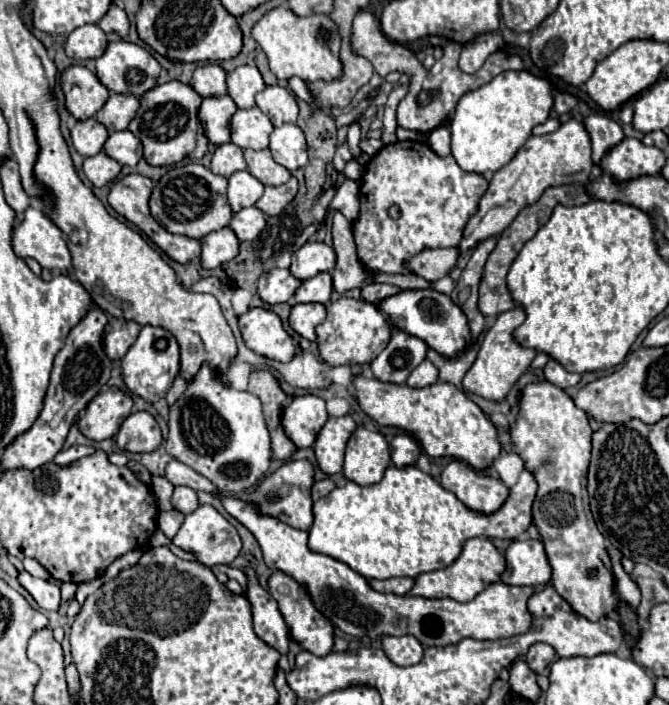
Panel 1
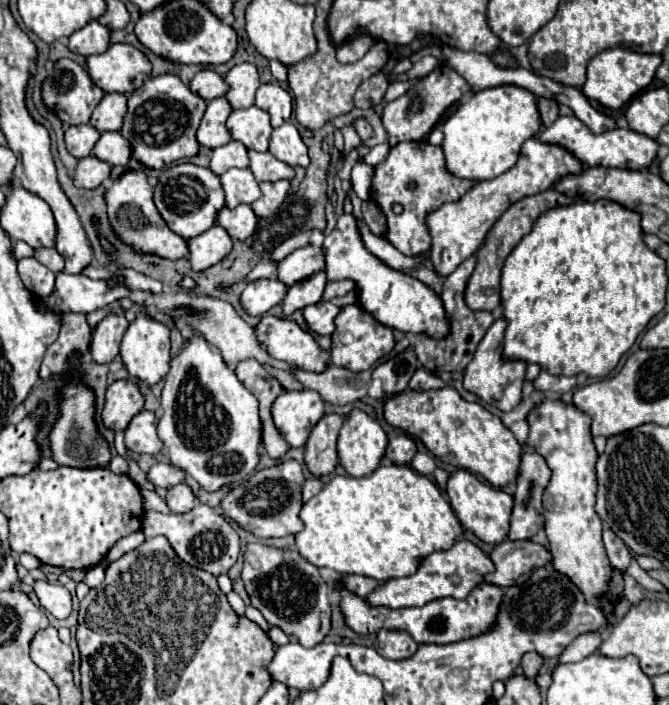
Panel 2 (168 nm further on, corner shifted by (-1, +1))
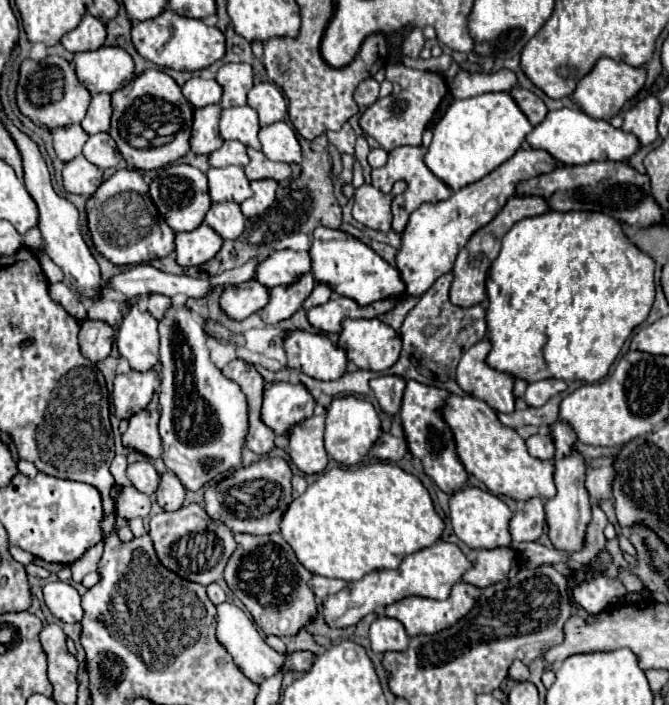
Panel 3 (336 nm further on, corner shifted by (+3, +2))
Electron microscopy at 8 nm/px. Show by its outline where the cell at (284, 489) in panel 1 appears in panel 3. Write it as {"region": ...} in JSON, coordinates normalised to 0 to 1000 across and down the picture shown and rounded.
{"region":[[[392,648],[377,660],[359,662],[344,671],[329,685],[305,696],[308,728],[317,736],[332,739],[347,756],[374,756],[374,759],[404,759],[419,753],[419,733],[425,722],[436,713],[433,691],[436,668],[430,657],[419,648]]]}

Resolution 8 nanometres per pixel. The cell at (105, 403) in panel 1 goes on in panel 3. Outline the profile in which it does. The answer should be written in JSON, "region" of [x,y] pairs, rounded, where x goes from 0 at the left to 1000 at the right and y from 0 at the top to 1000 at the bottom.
{"region":[[[191,526],[170,538],[170,574],[176,594],[191,594],[194,589],[218,580],[233,549],[239,546],[236,529],[224,526]]]}

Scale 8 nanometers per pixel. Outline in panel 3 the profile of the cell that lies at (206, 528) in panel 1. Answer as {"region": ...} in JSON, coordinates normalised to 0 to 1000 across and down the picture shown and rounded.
{"region":[[[278,716],[257,728],[242,725],[224,736],[224,753],[221,753],[227,773],[233,779],[233,787],[239,799],[260,810],[266,818],[299,827],[311,833],[320,824],[332,821],[332,810],[341,799],[341,790],[353,779],[353,767],[347,762],[347,753],[329,742],[311,733],[311,728],[299,716]]]}

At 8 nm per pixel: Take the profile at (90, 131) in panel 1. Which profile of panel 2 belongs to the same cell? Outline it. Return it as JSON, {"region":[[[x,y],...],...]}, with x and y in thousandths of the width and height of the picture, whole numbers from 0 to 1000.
{"region":[[[126,176],[126,179],[102,179],[99,182],[99,210],[108,221],[114,224],[129,224],[138,218],[143,201],[149,196],[149,187],[135,179],[135,176]]]}

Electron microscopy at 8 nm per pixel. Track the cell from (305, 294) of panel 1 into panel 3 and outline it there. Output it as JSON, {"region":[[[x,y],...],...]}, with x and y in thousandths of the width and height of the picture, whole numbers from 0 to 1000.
{"region":[[[466,387],[451,390],[445,399],[422,407],[404,410],[404,427],[401,433],[389,441],[389,450],[395,458],[407,461],[425,452],[433,452],[454,430],[454,424],[466,416],[469,410],[469,393]]]}

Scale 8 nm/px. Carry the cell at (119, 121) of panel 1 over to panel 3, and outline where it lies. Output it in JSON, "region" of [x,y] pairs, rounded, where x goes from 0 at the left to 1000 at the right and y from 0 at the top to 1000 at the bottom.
{"region":[[[146,132],[146,135],[138,138],[132,160],[129,160],[129,166],[123,169],[120,177],[132,191],[141,191],[141,189],[149,189],[149,186],[161,186],[164,163],[167,163],[164,135],[161,132]]]}

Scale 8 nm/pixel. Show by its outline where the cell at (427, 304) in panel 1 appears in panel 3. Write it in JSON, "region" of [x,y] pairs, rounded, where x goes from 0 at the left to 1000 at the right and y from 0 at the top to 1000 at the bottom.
{"region":[[[472,325],[463,348],[463,367],[472,401],[487,401],[496,413],[529,424],[535,433],[553,433],[556,427],[568,427],[574,421],[595,421],[598,416],[604,416],[604,401],[598,399],[592,382],[538,339],[514,330],[511,325]]]}

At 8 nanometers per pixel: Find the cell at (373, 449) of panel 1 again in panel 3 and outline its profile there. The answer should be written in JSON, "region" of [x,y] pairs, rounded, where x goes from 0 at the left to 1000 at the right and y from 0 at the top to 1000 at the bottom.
{"region":[[[529,560],[499,563],[493,577],[487,580],[487,611],[484,611],[484,634],[493,651],[511,660],[532,660],[547,645],[559,626],[568,620],[568,594],[553,569],[532,566]]]}

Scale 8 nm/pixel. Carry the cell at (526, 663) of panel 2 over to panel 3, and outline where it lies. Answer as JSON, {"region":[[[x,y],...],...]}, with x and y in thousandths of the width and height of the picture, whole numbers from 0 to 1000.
{"region":[[[768,938],[759,949],[759,963],[768,963],[768,966],[789,966],[792,955],[789,955],[789,946],[780,940],[780,938]]]}

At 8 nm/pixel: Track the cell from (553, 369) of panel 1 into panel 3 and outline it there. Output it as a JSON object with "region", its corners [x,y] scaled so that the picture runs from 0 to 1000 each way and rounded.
{"region":[[[813,538],[813,540],[801,540],[792,543],[786,557],[783,557],[783,569],[789,577],[810,577],[822,563],[840,557],[846,552],[843,540],[831,540],[831,538]]]}

